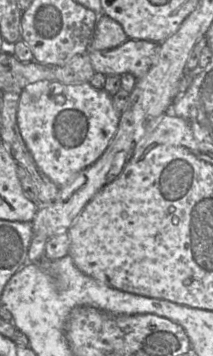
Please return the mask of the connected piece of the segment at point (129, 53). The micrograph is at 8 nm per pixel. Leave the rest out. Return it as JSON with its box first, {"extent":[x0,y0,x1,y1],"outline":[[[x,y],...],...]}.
{"extent":[87,39,158,79],"outline":[[[127,39],[123,44],[109,50],[87,52],[95,72],[104,75],[131,73],[137,79],[150,69],[158,44],[147,40]]]}

